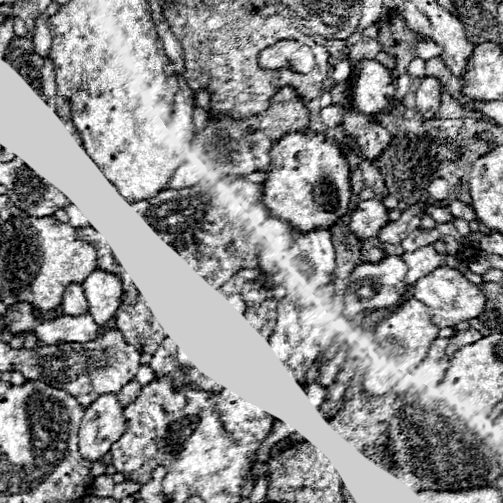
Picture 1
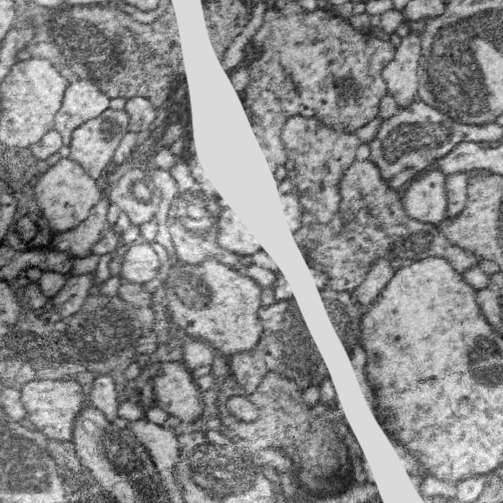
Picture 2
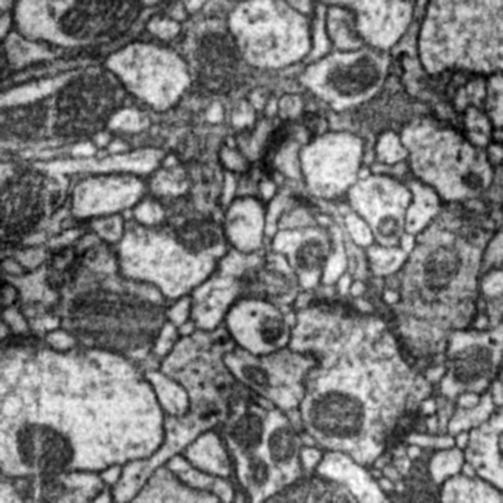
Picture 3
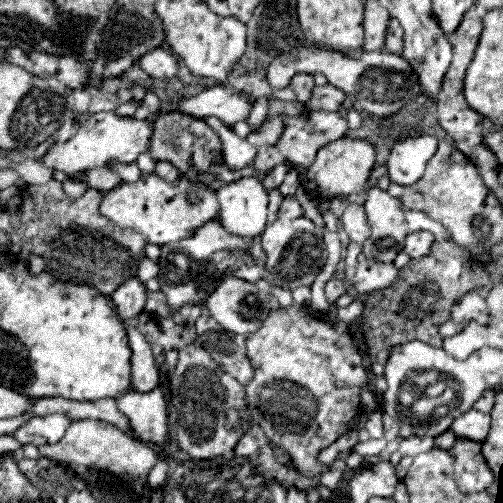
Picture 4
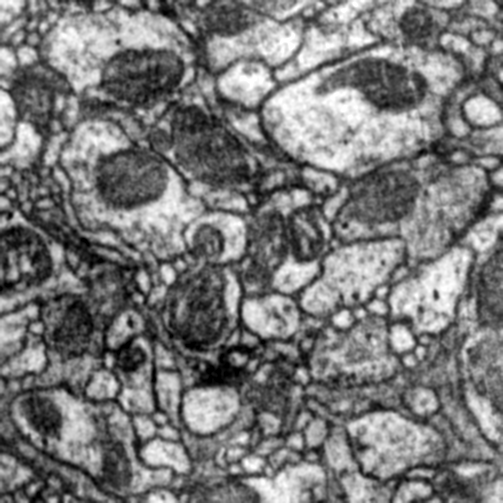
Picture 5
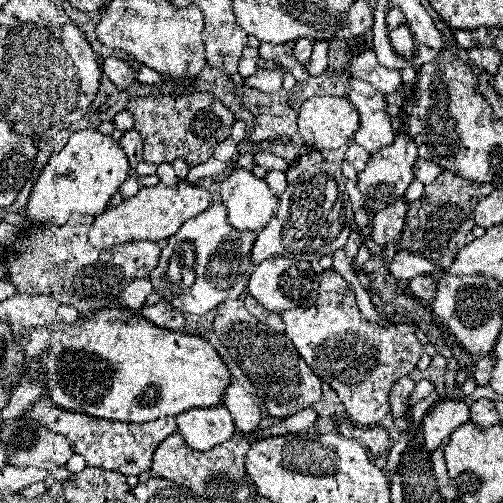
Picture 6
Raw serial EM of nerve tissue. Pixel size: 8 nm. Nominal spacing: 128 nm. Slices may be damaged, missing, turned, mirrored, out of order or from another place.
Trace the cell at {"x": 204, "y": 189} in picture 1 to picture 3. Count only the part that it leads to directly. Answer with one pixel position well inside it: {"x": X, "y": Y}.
{"x": 196, "y": 362}

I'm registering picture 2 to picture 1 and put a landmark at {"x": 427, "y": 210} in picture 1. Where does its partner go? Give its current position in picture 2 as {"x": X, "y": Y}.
{"x": 71, "y": 286}

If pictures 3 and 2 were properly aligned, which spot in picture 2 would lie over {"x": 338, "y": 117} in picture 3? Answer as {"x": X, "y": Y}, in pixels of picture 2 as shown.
{"x": 32, "y": 209}

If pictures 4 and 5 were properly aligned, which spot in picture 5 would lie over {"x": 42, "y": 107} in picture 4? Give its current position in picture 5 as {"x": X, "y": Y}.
{"x": 494, "y": 307}

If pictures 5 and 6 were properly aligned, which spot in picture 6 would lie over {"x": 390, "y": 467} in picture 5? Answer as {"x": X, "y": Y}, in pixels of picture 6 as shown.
{"x": 171, "y": 12}

